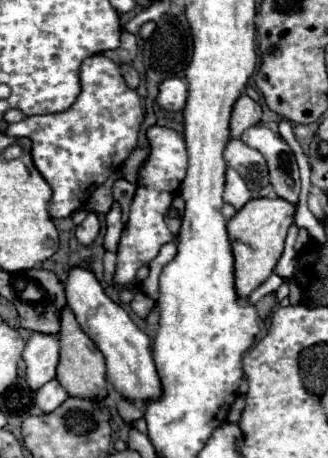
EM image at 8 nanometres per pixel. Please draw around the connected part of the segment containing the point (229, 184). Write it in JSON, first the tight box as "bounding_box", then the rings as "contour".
{"bounding_box":[223,166,251,210],"contour":[[[229,166],[225,172],[225,192],[223,192],[223,200],[227,204],[233,204],[237,210],[241,210],[245,206],[247,200],[251,200],[251,192],[245,186],[243,178]]]}

